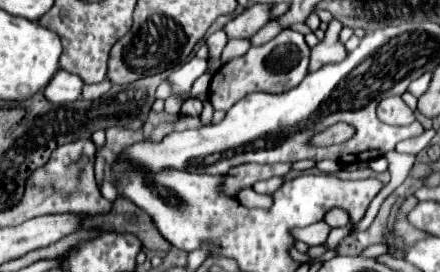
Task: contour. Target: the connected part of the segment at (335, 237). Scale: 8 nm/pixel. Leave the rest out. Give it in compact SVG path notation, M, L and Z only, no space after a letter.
M348 222L344 227L334 228L330 231L329 236L324 245L333 250L337 247L338 243L345 238L351 231L351 223Z

